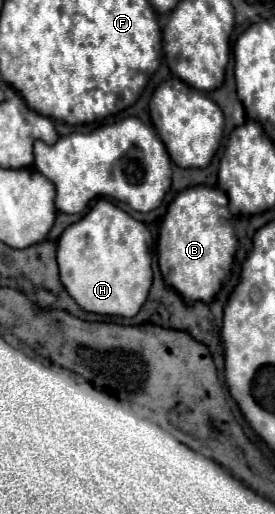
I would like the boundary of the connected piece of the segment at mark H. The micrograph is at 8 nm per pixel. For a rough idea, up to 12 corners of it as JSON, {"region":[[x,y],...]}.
{"region":[[98,200],[58,240],[86,312],[136,316],[152,284],[142,222]]}

